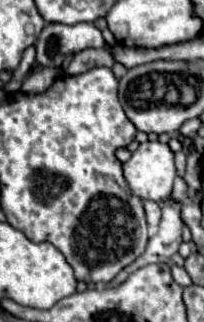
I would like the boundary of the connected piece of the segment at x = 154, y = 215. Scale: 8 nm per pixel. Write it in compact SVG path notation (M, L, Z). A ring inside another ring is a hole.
M145 200L143 204L145 204L145 214L147 214L147 224L149 224L151 230L153 230L153 228L159 226L159 220L161 220L161 208L159 208L159 204L153 202L153 200Z

